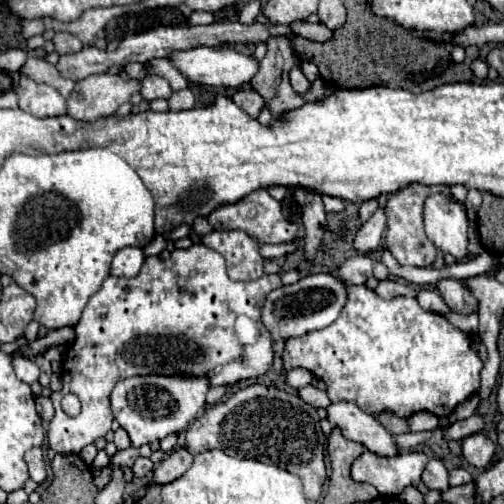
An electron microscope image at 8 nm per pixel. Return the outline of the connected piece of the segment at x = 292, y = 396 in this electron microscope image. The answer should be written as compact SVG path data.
M251 384L247 388L235 390L229 400L215 404L199 416L185 434L185 448L191 454L205 450L223 450L233 458L251 458L263 464L275 464L303 480L305 496L317 500L327 478L323 450L325 434L319 424L317 410L303 402L295 392L283 392L275 386Z

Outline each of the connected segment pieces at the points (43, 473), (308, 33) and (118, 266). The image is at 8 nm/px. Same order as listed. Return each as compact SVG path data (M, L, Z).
M31 448L31 450L25 454L25 462L27 462L27 466L29 466L31 480L37 482L37 484L45 482L45 478L47 478L47 470L45 470L43 450L41 450L41 448Z
M297 20L295 24L289 24L289 28L295 28L293 36L301 36L307 40L319 40L319 42L327 42L333 32L325 26L325 24L309 24L307 20Z
M127 246L115 254L113 264L111 264L111 274L121 276L121 278L135 278L139 274L143 262L145 262L143 250Z

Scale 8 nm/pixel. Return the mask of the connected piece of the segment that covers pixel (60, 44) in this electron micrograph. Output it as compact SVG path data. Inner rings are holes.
M57 32L53 42L55 42L55 50L59 54L73 54L73 52L79 52L81 46L83 46L79 38L75 38L75 36L67 34L67 32Z

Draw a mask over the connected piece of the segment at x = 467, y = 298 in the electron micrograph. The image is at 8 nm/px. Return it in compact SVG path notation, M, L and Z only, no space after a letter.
M441 278L437 284L437 290L441 292L443 300L449 304L449 308L457 314L471 314L477 312L477 300L471 294L471 290L463 284L463 280L455 278Z

